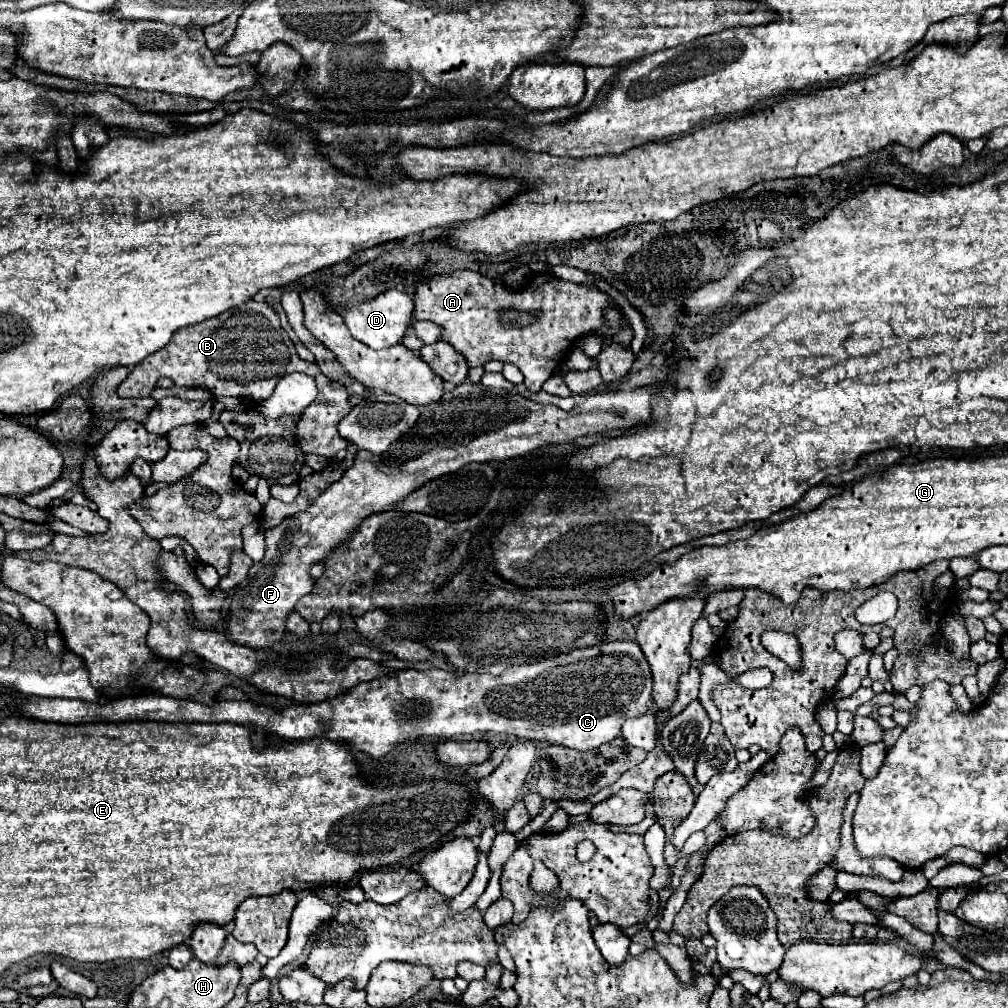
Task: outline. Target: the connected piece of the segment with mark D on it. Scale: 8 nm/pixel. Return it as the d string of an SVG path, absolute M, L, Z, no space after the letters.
M390 288L370 300L358 302L358 306L350 308L350 312L352 312L350 318L354 318L354 338L360 342L366 342L370 348L376 348L376 350L398 344L402 340L406 328L410 326L412 308L414 308L412 298L396 288Z

